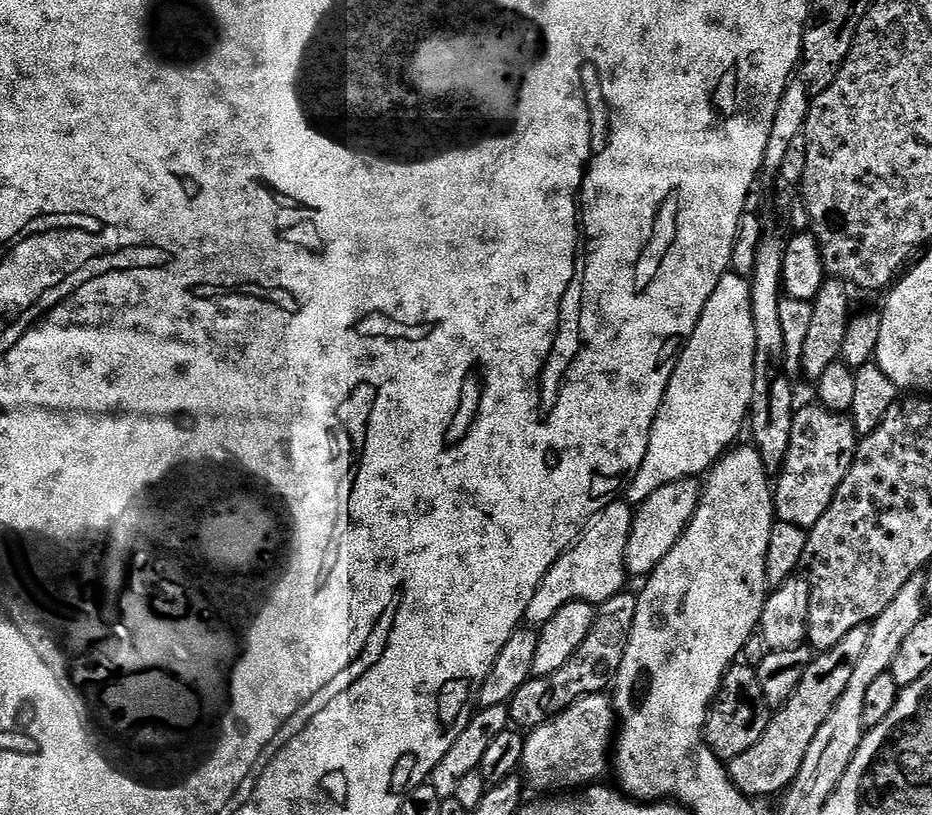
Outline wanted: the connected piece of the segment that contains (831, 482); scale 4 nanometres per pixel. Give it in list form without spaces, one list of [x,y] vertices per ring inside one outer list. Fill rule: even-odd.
[[[816,402],[811,403],[805,408],[795,409],[790,444],[784,464],[778,469],[780,477],[774,480],[775,519],[805,530],[811,530],[832,505],[838,486],[852,467],[858,443],[856,431],[847,415],[831,412]]]

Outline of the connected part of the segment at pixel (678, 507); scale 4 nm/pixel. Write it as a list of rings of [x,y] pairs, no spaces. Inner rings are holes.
[[[695,479],[679,480],[663,484],[654,494],[650,494],[648,500],[642,501],[635,509],[632,518],[632,529],[630,530],[626,550],[624,551],[624,567],[627,575],[647,578],[674,550],[674,546],[682,538],[682,534],[688,529],[688,523],[696,513],[696,507],[700,504],[701,485]]]

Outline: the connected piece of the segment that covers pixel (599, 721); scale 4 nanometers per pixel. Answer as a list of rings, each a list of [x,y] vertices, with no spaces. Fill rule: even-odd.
[[[607,695],[584,696],[565,712],[527,733],[521,756],[523,779],[540,794],[580,790],[592,786],[610,768],[610,745],[614,740],[614,704]]]

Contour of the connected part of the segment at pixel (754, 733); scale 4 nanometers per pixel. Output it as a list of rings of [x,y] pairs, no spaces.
[[[737,662],[725,672],[720,688],[712,699],[712,707],[704,720],[704,742],[722,762],[733,760],[738,758],[738,754],[746,754],[746,750],[762,738],[769,719],[770,707],[763,700],[755,667]]]

